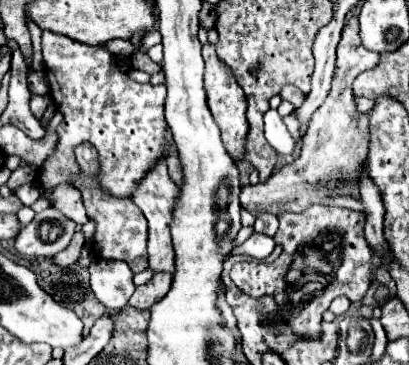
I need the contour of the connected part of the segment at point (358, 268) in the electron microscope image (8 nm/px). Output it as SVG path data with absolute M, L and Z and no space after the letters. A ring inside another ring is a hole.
M310 206L300 214L282 212L278 220L280 228L274 240L284 248L282 254L270 264L238 262L234 264L230 278L248 296L254 298L258 298L258 294L274 296L290 328L306 332L310 336L318 336L322 314L336 296L344 294L352 302L358 302L370 288L372 252L362 234L364 216L360 212L350 212L346 208Z

